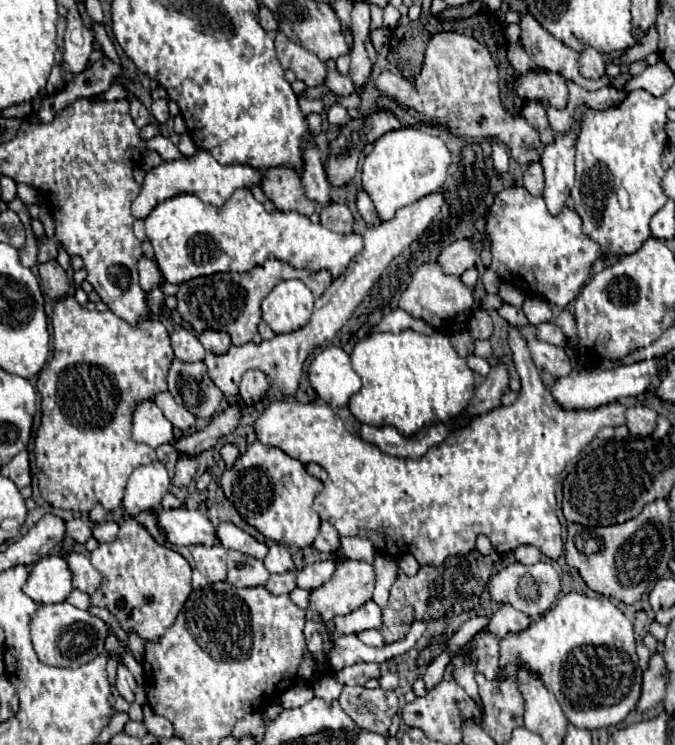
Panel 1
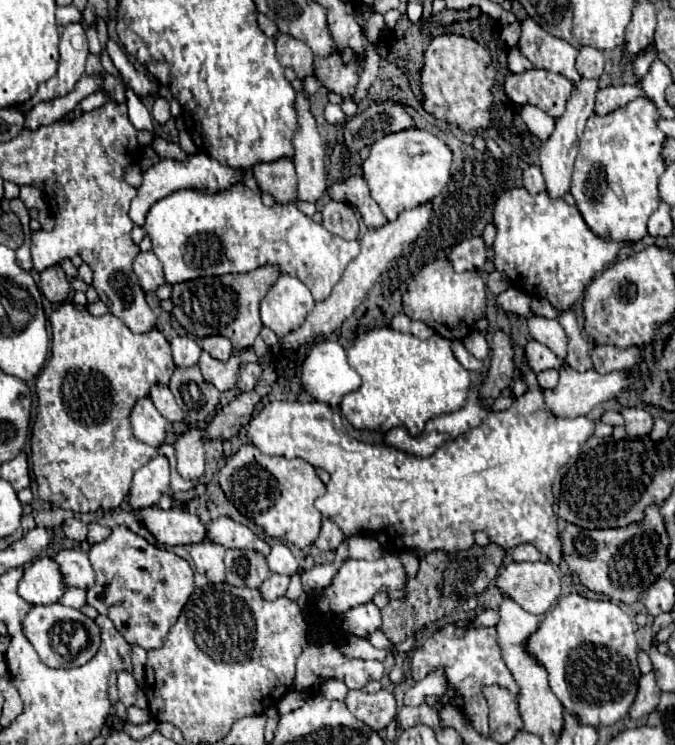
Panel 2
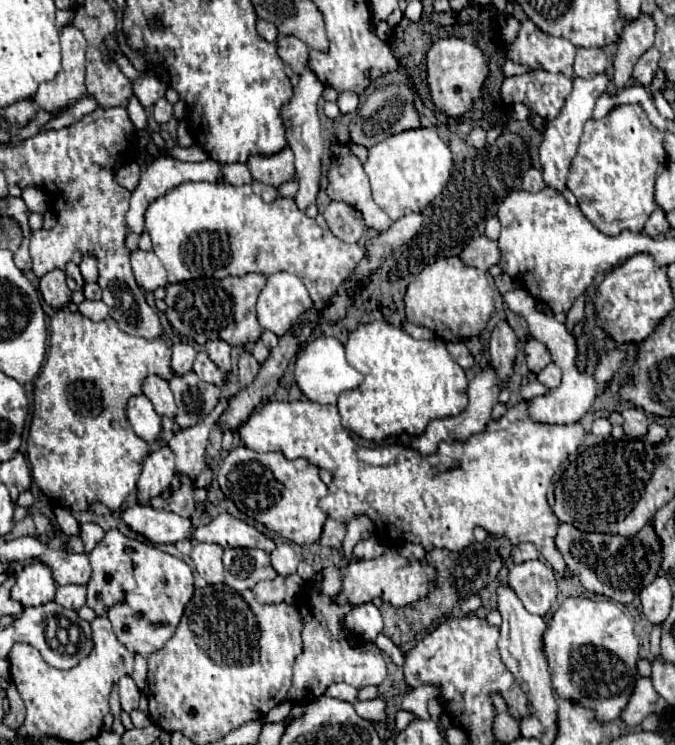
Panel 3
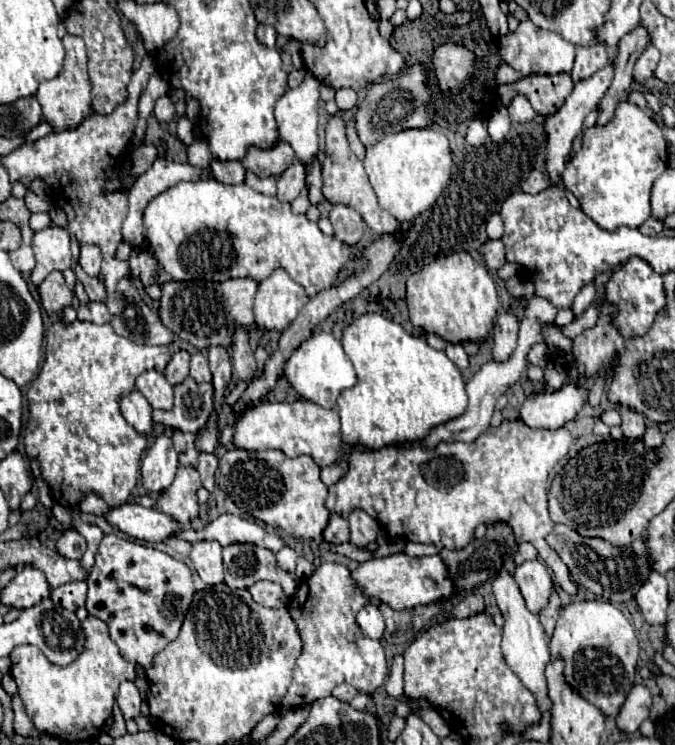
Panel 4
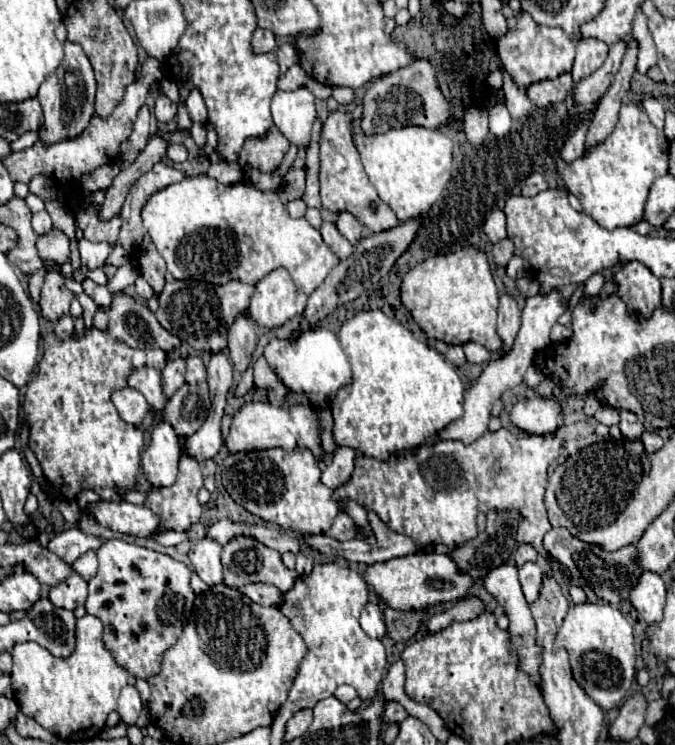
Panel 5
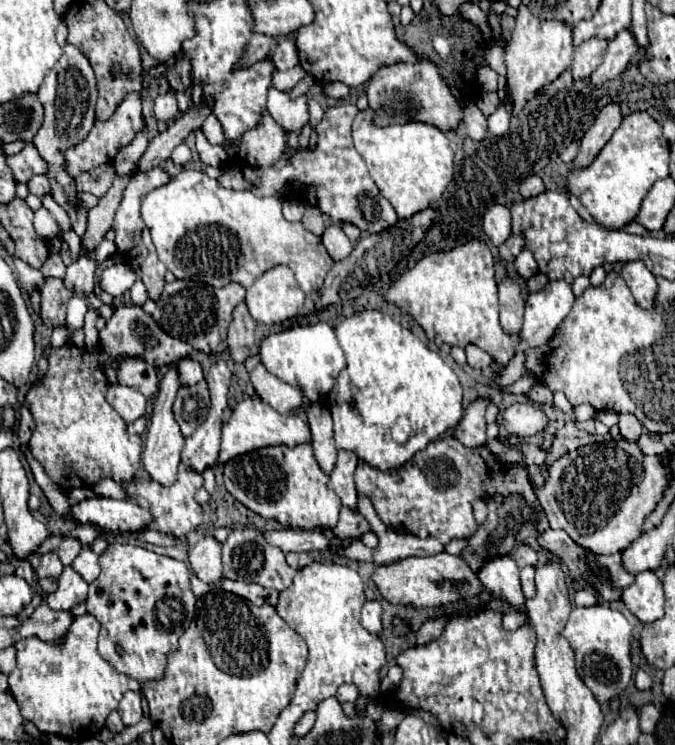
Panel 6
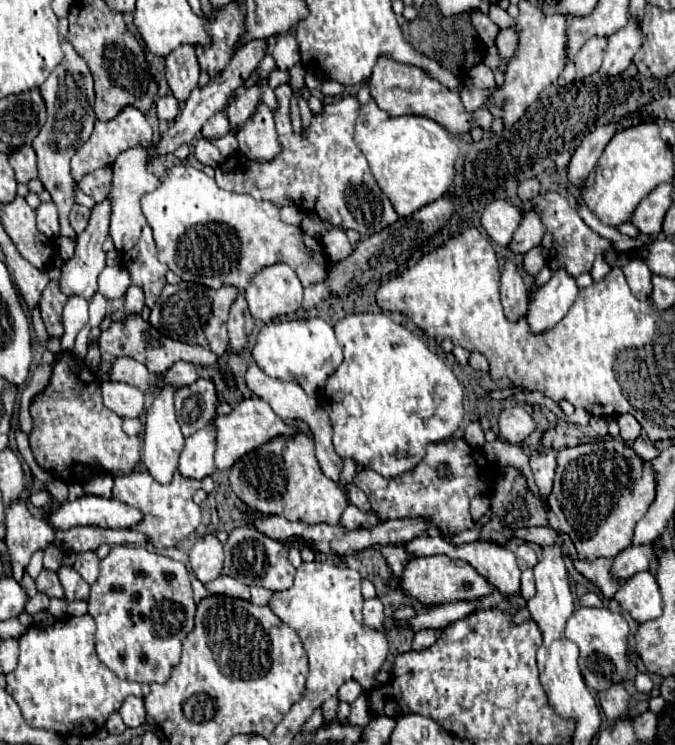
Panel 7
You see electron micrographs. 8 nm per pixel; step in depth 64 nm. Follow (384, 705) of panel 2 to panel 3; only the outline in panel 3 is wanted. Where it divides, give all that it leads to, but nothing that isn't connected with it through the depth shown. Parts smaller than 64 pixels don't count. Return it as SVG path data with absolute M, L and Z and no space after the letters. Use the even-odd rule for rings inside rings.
M376 696L372 700L354 700L352 702L356 714L368 722L386 722L388 718L388 702L382 696Z

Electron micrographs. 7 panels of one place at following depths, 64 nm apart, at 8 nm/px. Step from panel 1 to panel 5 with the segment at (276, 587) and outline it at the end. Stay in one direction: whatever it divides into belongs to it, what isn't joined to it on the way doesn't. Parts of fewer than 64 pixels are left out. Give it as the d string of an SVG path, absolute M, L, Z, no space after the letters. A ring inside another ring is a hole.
M258 582L258 584L248 584L248 586L244 586L244 588L240 588L246 596L250 596L256 604L260 604L260 606L280 606L282 604L282 592L276 588L276 586L272 586L272 584L262 584L262 582Z

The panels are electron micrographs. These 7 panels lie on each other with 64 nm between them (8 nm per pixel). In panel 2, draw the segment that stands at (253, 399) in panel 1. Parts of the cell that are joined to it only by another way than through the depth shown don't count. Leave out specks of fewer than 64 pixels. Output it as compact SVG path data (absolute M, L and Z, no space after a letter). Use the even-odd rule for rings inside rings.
M246 364L240 372L238 378L238 390L240 392L252 392L256 388L256 384L262 378L262 366L260 364Z

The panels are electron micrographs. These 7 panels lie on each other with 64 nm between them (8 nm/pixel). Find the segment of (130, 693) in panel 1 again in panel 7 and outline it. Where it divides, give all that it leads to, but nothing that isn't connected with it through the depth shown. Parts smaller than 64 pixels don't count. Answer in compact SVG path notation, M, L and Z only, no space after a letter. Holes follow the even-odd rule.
M128 696L128 698L122 702L118 714L122 716L122 720L124 720L126 726L140 726L142 722L146 722L144 700L138 698L138 696Z

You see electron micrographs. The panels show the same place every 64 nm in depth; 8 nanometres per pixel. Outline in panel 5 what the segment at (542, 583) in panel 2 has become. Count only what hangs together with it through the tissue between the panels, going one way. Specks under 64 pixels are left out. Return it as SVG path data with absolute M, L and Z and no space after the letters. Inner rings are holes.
M528 562L518 570L518 578L522 584L522 592L528 600L528 604L532 604L534 600L538 600L540 590L542 590L542 580L544 580L544 570L536 564L536 562Z

